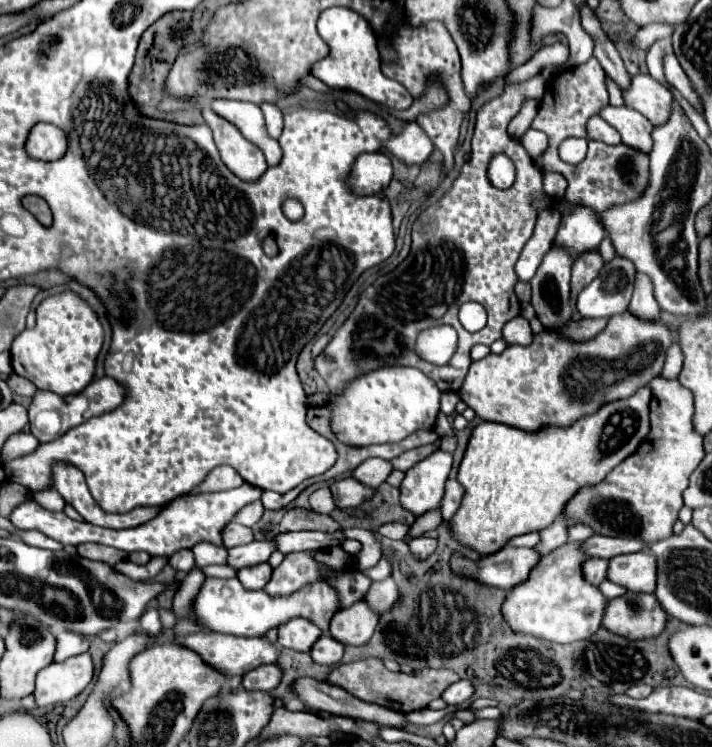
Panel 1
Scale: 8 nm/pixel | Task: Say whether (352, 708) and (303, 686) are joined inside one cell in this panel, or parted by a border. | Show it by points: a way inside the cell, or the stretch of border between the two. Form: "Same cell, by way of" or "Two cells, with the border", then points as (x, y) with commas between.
Same cell, by way of (340, 706)

